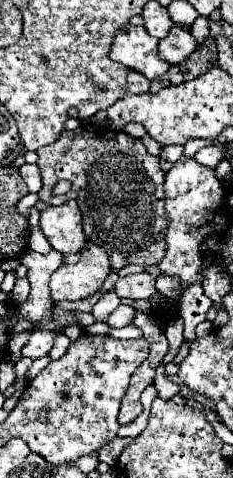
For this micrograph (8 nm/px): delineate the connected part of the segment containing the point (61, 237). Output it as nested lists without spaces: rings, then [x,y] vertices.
[[[69,200],[61,206],[47,206],[45,210],[41,210],[39,226],[49,244],[61,254],[79,252],[87,242],[83,234],[81,212],[75,200]]]

